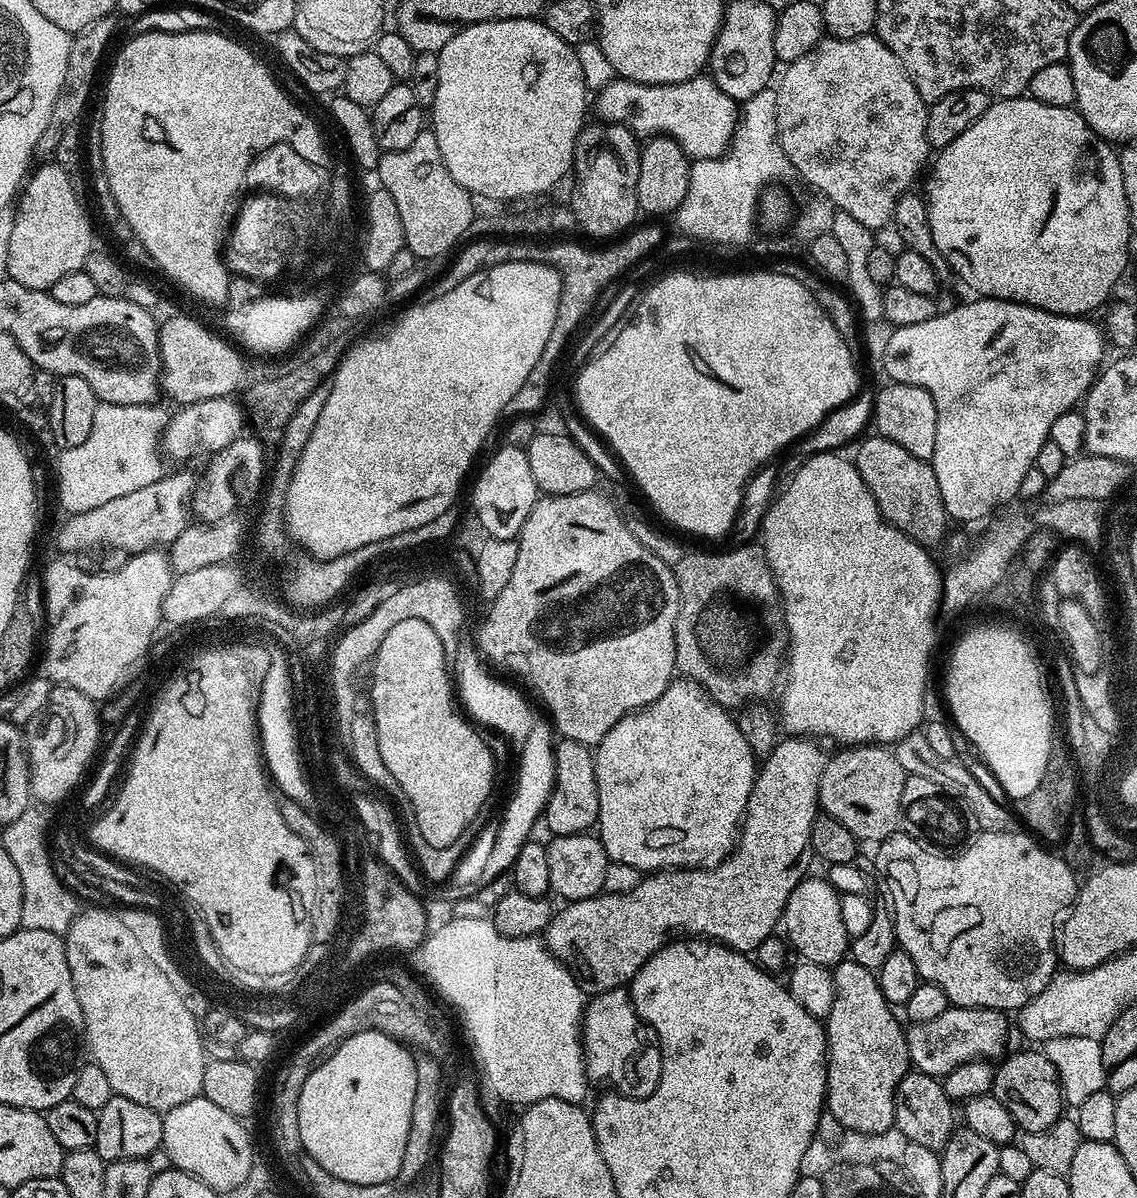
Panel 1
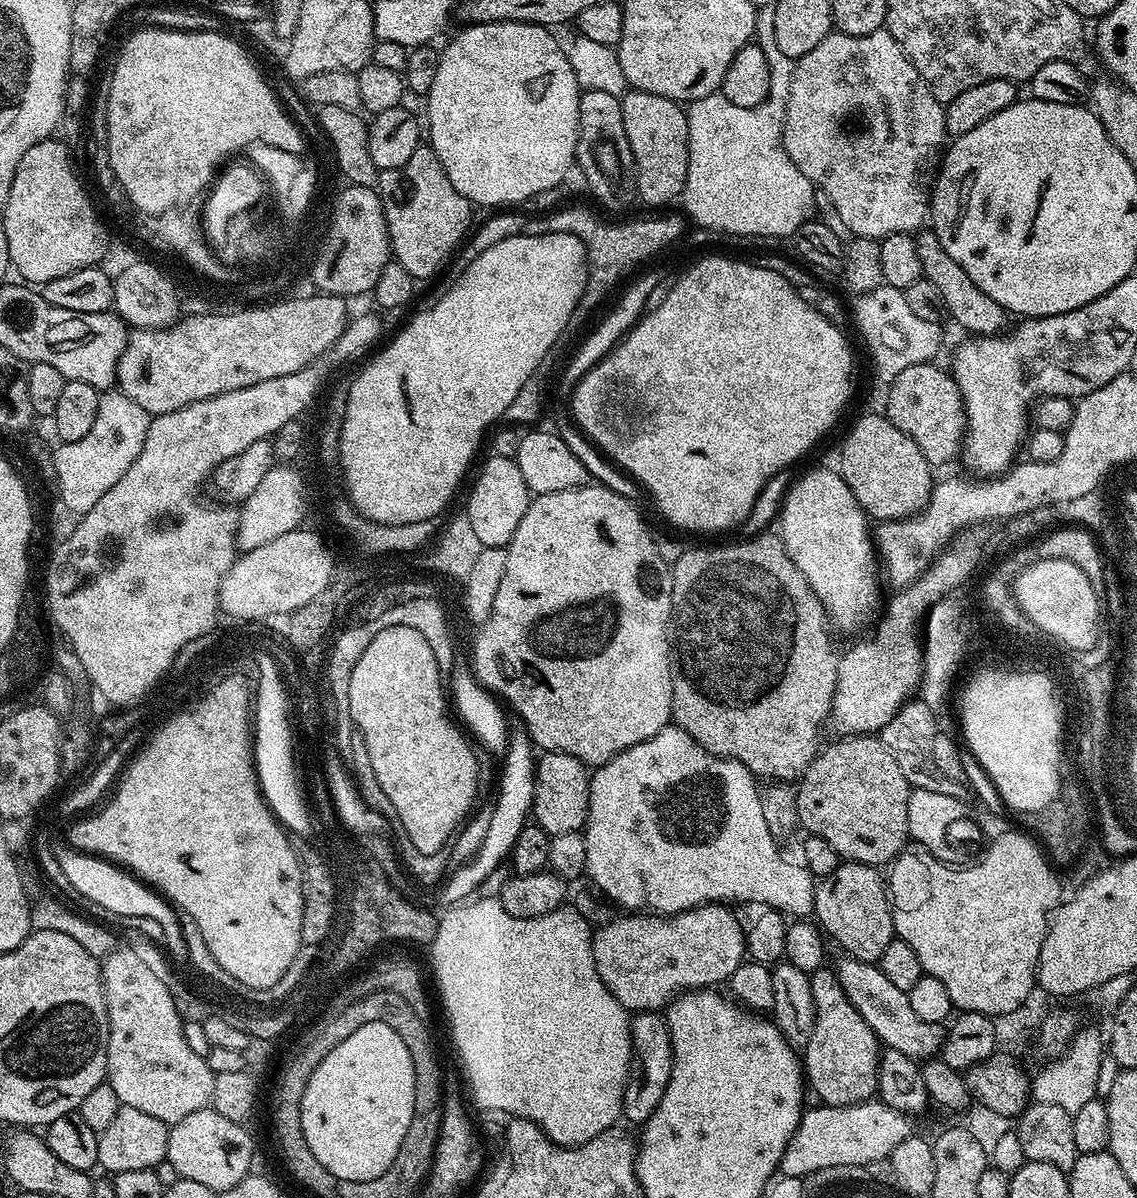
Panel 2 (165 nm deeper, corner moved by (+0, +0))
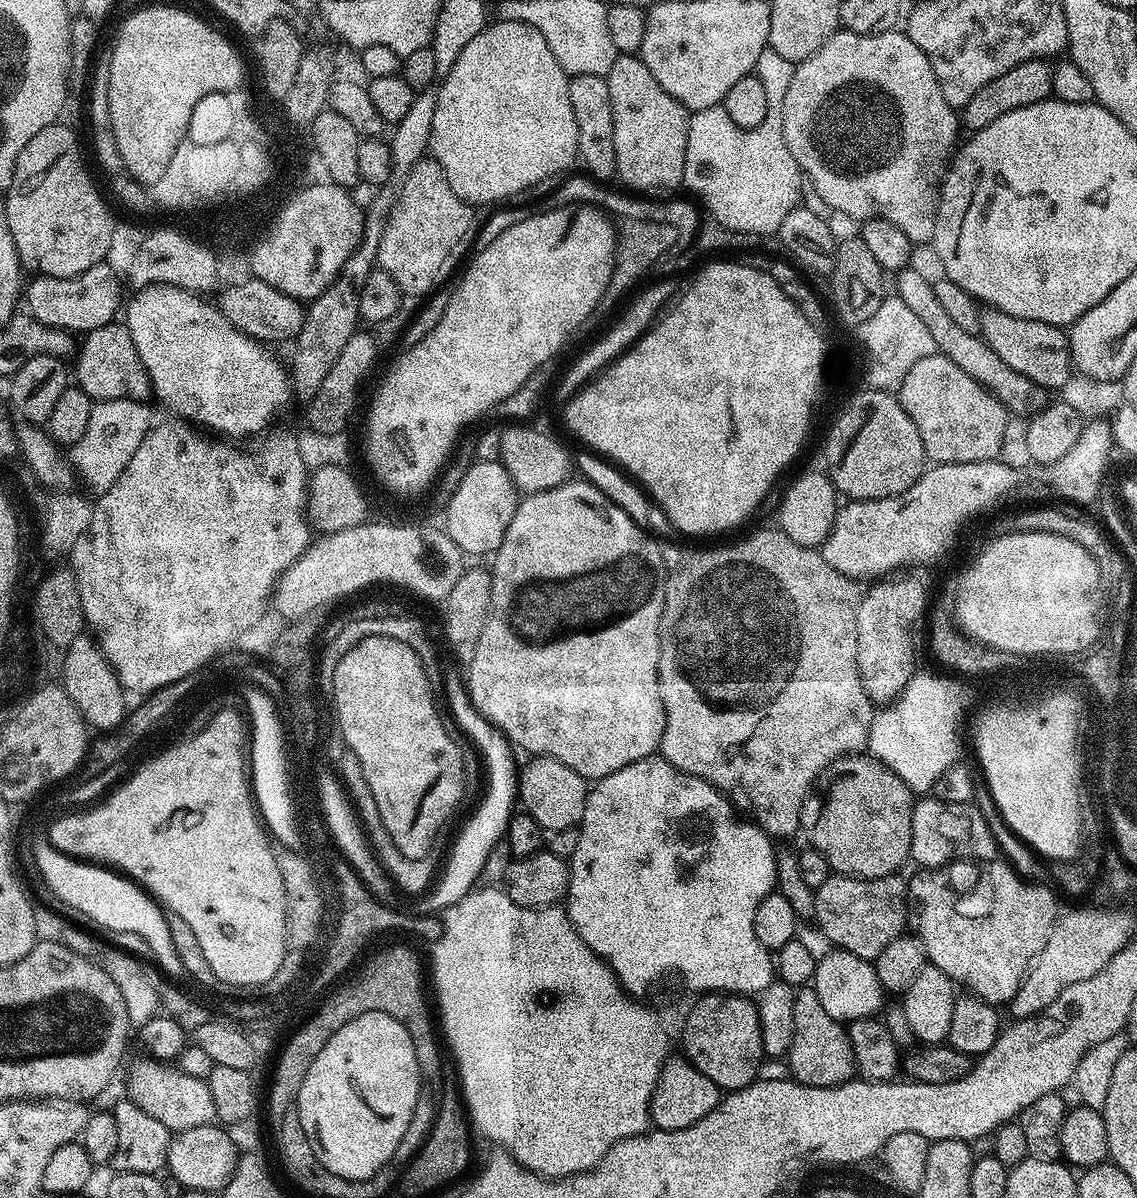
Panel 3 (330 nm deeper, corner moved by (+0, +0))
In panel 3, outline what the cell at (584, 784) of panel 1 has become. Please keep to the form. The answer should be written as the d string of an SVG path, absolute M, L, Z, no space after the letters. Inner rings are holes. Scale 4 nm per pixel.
M532 756L529 761L518 772L518 800L523 811L529 812L545 833L577 827L586 810L589 781L549 756Z

